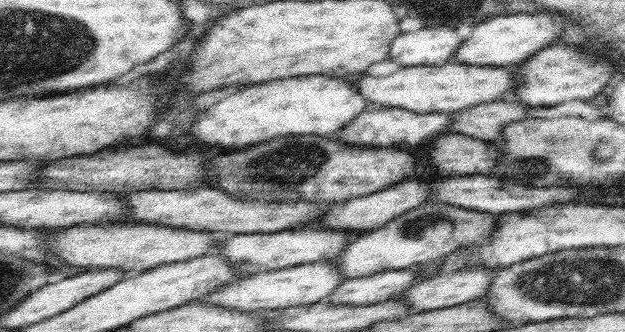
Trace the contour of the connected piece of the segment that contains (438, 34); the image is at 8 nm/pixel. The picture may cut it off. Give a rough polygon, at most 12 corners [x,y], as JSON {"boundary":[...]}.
{"boundary":[[450,27],[404,31],[389,59],[402,68],[454,61]]}

